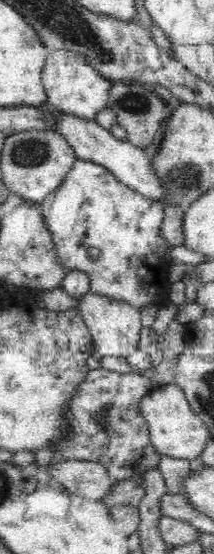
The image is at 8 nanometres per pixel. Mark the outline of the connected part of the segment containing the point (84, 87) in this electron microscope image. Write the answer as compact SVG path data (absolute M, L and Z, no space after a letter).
M56 49L56 52L48 54L42 76L42 83L48 95L47 102L57 110L83 119L94 119L100 110L108 107L114 82L104 77L77 52Z

